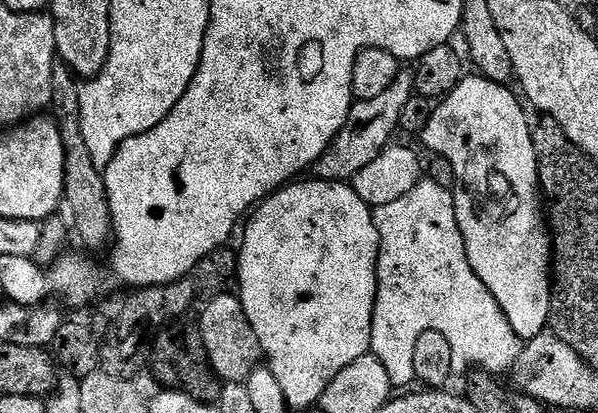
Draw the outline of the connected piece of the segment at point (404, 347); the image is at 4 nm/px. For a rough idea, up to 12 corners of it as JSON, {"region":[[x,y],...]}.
{"region":[[423,177],[374,208],[371,350],[416,382],[421,334],[452,372],[525,346],[473,273],[454,194]]}

